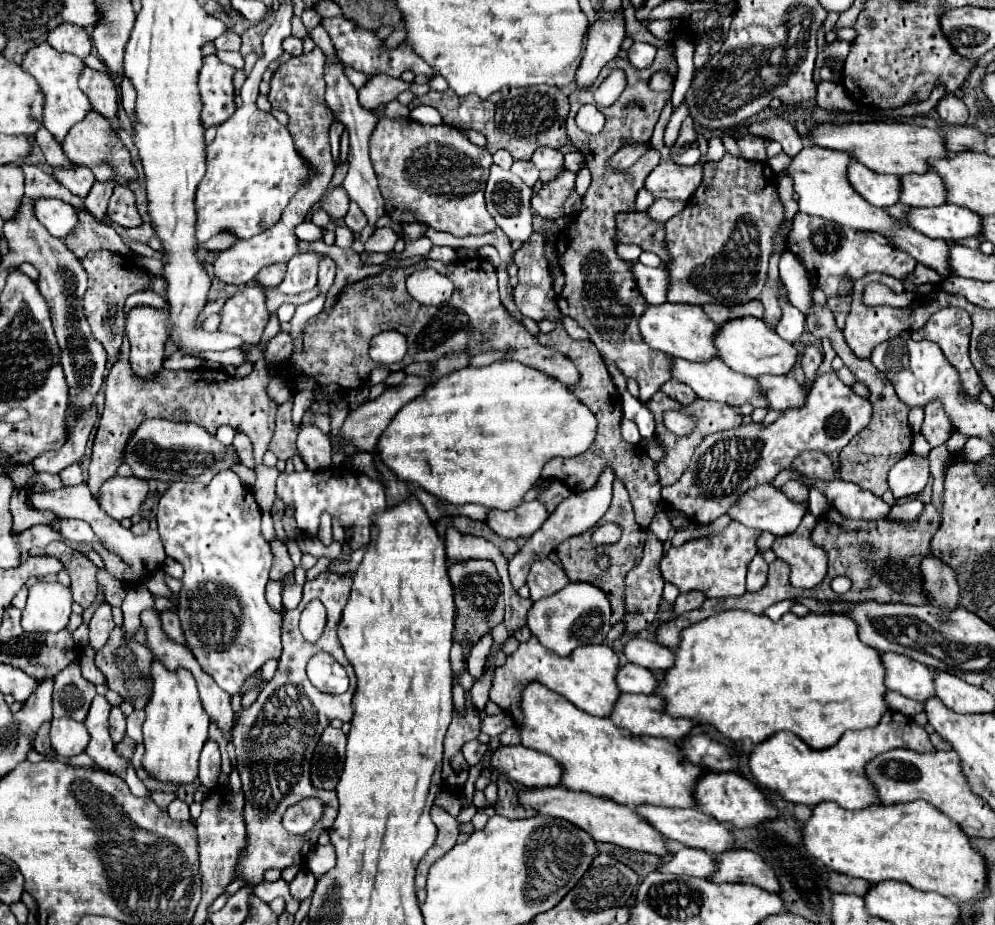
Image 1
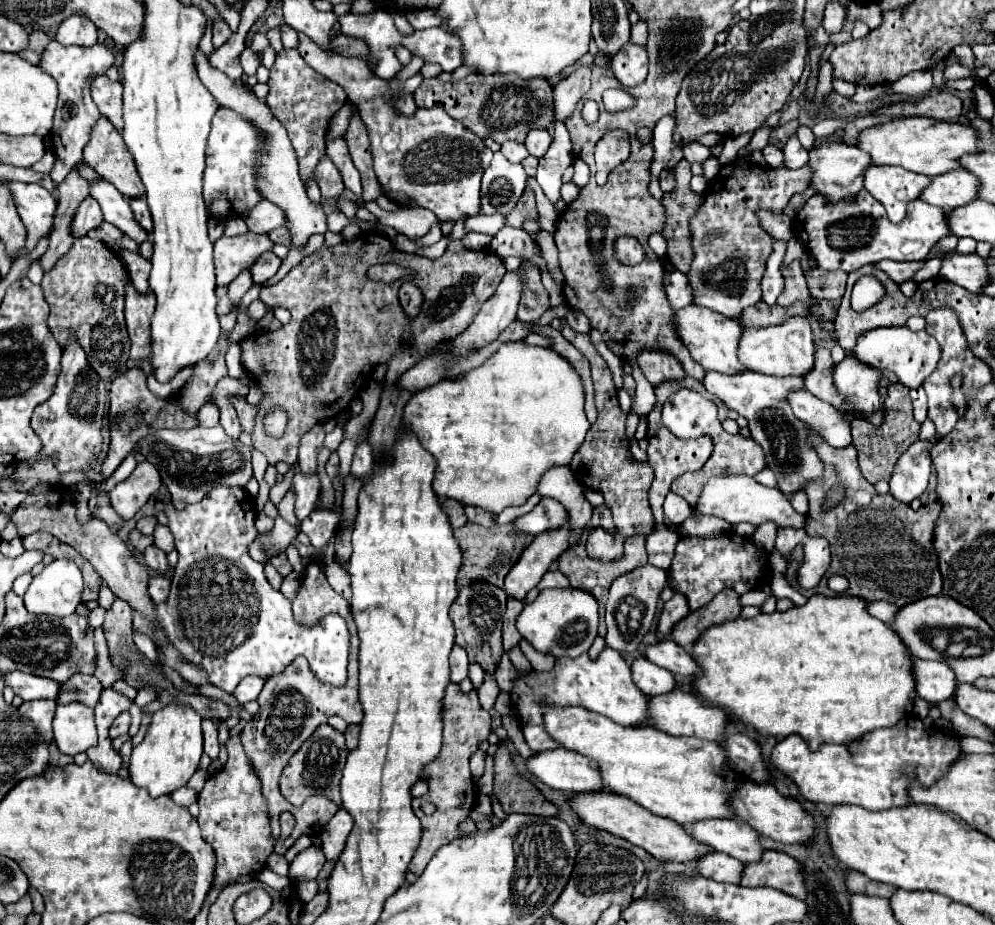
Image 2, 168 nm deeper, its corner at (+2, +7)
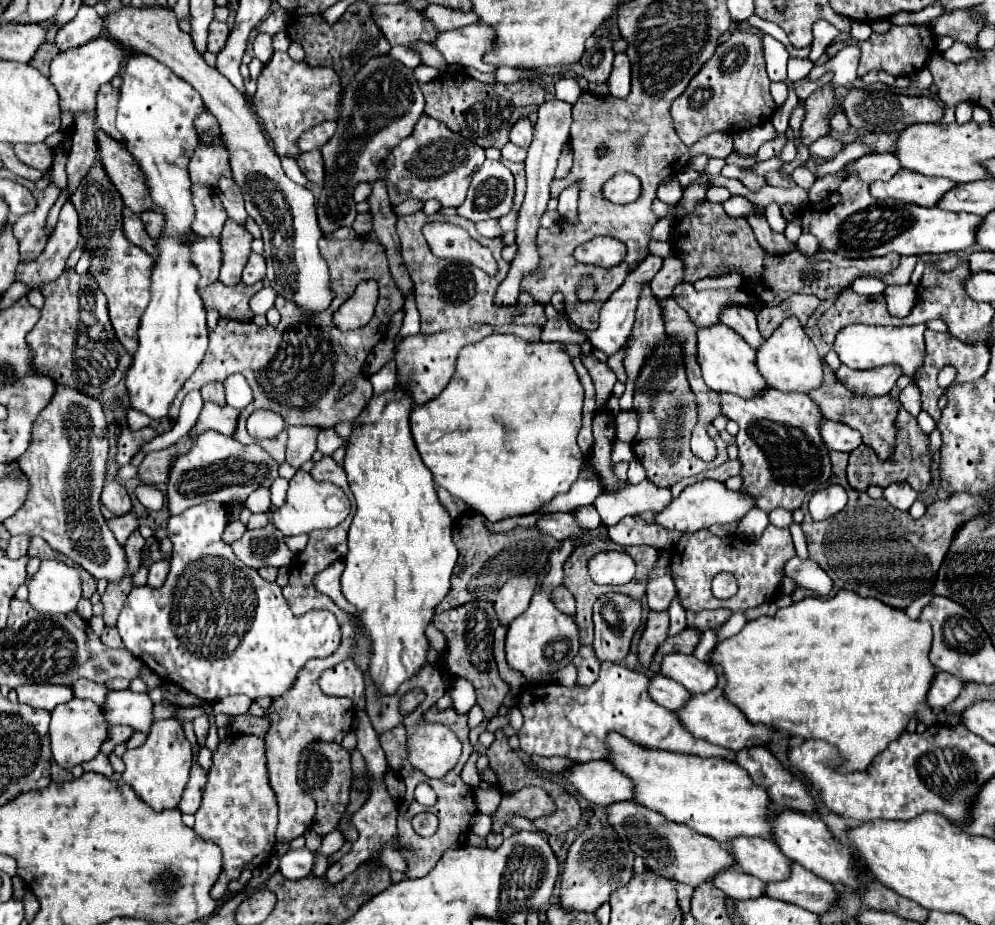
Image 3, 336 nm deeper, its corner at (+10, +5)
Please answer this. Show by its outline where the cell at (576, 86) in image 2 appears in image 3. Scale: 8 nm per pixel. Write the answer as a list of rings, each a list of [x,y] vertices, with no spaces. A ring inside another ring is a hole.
[[[549,99],[545,101],[538,111],[537,123],[535,123],[535,137],[533,143],[527,151],[527,159],[525,159],[525,167],[527,167],[527,193],[525,193],[525,201],[519,209],[519,217],[517,217],[517,237],[515,237],[515,245],[517,245],[517,253],[515,259],[511,261],[509,273],[507,277],[501,281],[501,285],[495,291],[495,305],[497,307],[511,307],[517,303],[517,297],[521,293],[521,281],[525,279],[525,275],[529,275],[531,271],[537,269],[541,257],[537,251],[537,229],[541,227],[541,217],[547,209],[547,203],[551,199],[549,195],[549,185],[553,181],[553,173],[557,167],[557,159],[559,153],[563,149],[563,145],[569,141],[569,127],[571,127],[571,103],[559,101],[559,99]]]

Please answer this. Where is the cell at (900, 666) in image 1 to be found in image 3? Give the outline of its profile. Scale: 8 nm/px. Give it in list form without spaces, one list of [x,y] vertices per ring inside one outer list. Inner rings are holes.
[[[937,671],[927,693],[927,703],[931,707],[943,709],[961,693],[961,689],[963,689],[963,681],[957,681],[953,675],[945,671]]]

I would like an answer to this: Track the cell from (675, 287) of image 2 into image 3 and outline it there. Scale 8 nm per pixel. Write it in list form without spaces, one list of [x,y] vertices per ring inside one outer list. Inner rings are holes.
[[[691,283],[675,285],[673,299],[679,303],[681,309],[687,311],[689,319],[701,325],[715,325],[719,323],[719,311],[725,303],[745,303],[751,305],[753,295],[745,289],[717,289],[717,291],[697,291]]]

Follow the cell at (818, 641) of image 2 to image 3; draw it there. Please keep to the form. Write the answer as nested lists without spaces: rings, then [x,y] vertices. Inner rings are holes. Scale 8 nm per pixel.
[[[841,591],[831,599],[821,599],[821,597],[805,597],[799,603],[791,603],[785,609],[779,609],[773,617],[759,617],[749,621],[737,635],[723,639],[717,643],[717,647],[711,651],[709,655],[709,663],[715,667],[719,665],[723,669],[723,675],[727,679],[727,685],[723,689],[725,699],[729,703],[733,703],[735,707],[739,707],[745,717],[749,719],[749,723],[755,725],[767,725],[773,727],[781,733],[789,733],[793,737],[801,737],[801,739],[823,739],[827,743],[831,743],[837,749],[837,755],[841,759],[841,771],[861,771],[869,767],[869,761],[881,753],[881,749],[885,749],[885,745],[889,745],[889,741],[895,741],[901,731],[905,731],[907,721],[917,717],[919,721],[923,721],[925,725],[933,725],[937,721],[937,715],[931,711],[931,707],[927,705],[925,697],[935,673],[935,667],[929,661],[929,645],[931,645],[931,625],[929,623],[921,623],[921,621],[911,621],[905,611],[901,609],[889,609],[889,605],[881,605],[881,601],[873,601],[873,597],[857,597],[855,593],[849,591]]]

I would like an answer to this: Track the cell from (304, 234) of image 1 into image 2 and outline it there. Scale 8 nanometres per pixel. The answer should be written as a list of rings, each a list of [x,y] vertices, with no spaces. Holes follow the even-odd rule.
[[[261,201],[261,203],[257,203],[257,207],[247,209],[245,215],[241,215],[241,217],[247,223],[249,231],[253,231],[253,233],[269,233],[271,229],[285,227],[283,211],[277,205],[267,203],[267,201]]]

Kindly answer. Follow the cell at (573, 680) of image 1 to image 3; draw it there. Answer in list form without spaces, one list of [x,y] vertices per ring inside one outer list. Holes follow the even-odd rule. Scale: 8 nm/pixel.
[[[603,661],[601,663],[601,673],[599,679],[585,687],[585,685],[573,685],[573,687],[565,687],[565,685],[555,685],[555,683],[547,683],[547,685],[529,685],[519,699],[519,711],[523,713],[523,727],[519,729],[519,747],[527,753],[527,755],[543,755],[543,757],[567,757],[573,761],[591,761],[591,759],[605,759],[605,747],[603,747],[603,739],[609,731],[617,731],[621,735],[625,735],[627,739],[631,739],[633,743],[645,745],[645,747],[653,747],[653,749],[669,749],[669,751],[677,751],[677,753],[693,753],[693,755],[701,755],[701,757],[709,757],[709,755],[719,755],[725,759],[735,759],[735,753],[715,747],[703,739],[697,739],[693,735],[689,735],[685,731],[683,725],[679,725],[677,717],[673,711],[657,705],[647,693],[645,687],[649,685],[649,677],[643,673],[635,673],[619,663],[611,663],[611,661]]]

